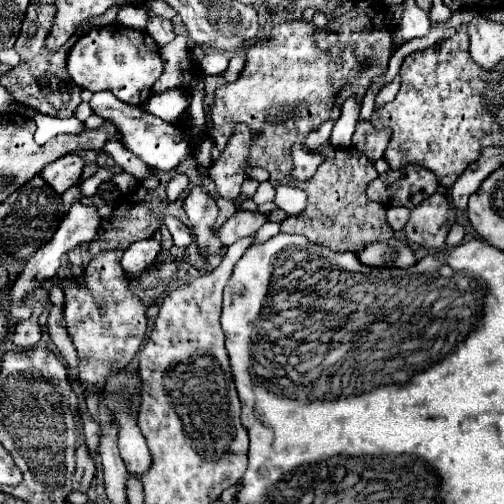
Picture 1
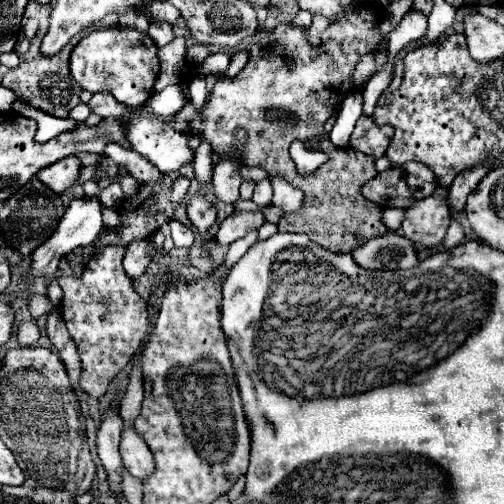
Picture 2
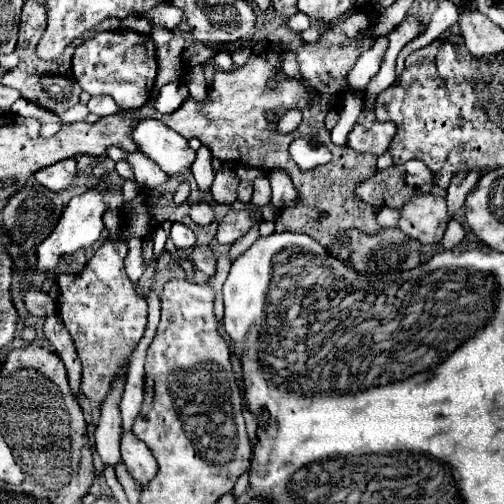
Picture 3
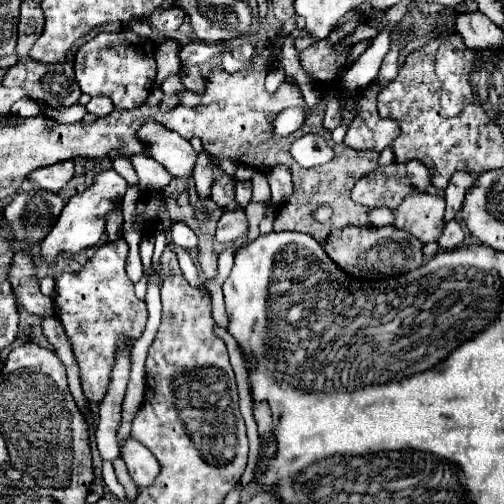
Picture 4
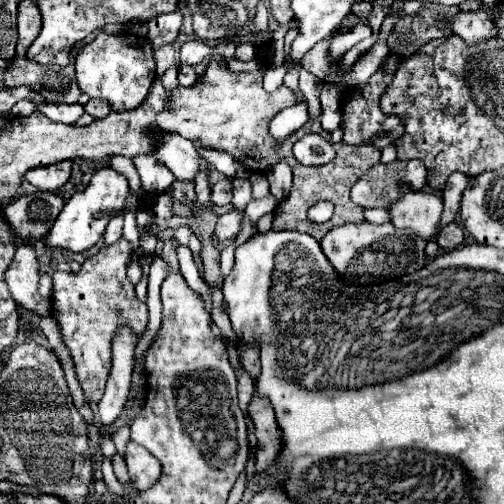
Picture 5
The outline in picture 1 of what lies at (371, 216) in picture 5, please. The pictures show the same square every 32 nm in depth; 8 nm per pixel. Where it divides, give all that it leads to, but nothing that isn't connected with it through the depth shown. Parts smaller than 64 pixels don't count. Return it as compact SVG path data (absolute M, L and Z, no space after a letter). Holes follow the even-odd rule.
M388 208L386 210L386 222L392 230L402 230L404 228L404 220L408 220L408 208Z

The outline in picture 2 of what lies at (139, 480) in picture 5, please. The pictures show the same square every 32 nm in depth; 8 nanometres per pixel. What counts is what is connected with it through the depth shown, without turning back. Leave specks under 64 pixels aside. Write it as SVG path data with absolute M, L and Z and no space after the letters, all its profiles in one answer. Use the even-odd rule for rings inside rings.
M124 428L122 430L122 440L120 440L120 454L122 454L122 462L126 466L126 470L144 480L154 472L154 458L150 448L144 444L144 440L140 440L140 436L136 436L134 428Z

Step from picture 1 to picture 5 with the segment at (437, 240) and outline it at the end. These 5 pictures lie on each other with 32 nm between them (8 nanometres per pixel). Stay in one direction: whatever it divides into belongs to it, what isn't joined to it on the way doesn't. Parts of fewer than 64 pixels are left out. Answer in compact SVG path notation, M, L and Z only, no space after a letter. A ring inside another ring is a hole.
M406 192L388 206L388 214L396 228L410 228L420 238L434 240L438 234L442 206L444 204L440 196L426 192Z

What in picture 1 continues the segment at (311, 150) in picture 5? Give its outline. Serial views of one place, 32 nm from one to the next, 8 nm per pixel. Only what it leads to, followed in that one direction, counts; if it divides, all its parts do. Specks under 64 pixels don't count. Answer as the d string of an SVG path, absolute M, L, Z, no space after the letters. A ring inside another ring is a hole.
M294 144L292 146L292 160L294 163L291 173L292 178L298 181L305 181L314 176L316 168L324 162L324 156L318 154L318 152L306 150L302 144Z

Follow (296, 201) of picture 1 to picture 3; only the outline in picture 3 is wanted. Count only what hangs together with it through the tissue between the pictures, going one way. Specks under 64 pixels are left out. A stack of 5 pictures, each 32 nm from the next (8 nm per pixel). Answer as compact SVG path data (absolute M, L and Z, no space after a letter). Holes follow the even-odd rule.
M272 170L268 174L270 186L272 186L272 206L274 208L286 208L296 200L296 188L288 176L286 170Z

